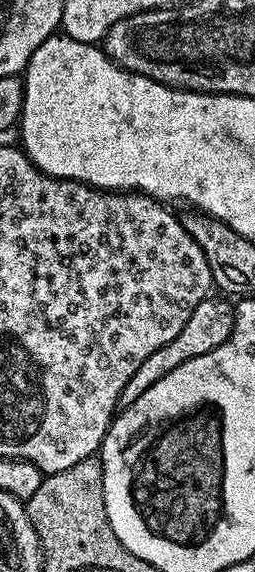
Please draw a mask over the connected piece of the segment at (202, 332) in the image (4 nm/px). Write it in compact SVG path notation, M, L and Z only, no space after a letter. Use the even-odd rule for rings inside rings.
M207 297L200 301L200 305L192 309L192 317L188 317L184 329L180 329L180 333L176 333L176 337L172 337L168 345L156 349L156 353L151 353L144 361L144 365L140 365L136 373L132 373L128 385L124 385L124 393L120 393L118 398L119 408L132 405L132 401L136 401L136 397L140 397L144 389L152 389L152 385L156 385L160 377L168 377L168 373L184 365L184 361L192 361L192 357L204 357L204 353L212 353L212 349L217 349L219 345L224 345L224 341L228 341L228 337L234 331L234 303L226 297L214 298Z

